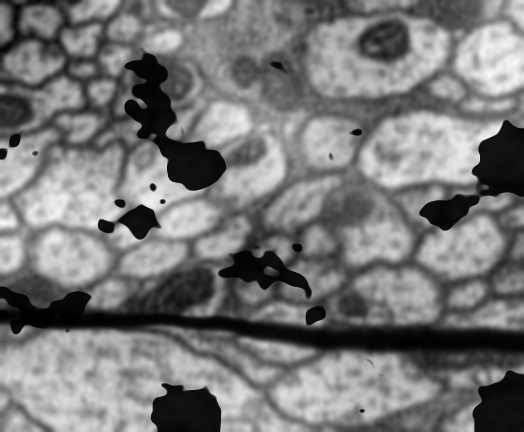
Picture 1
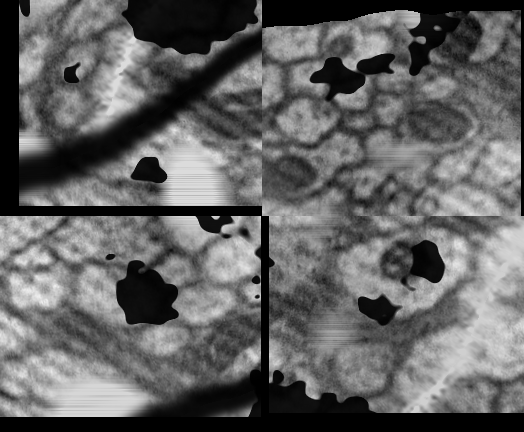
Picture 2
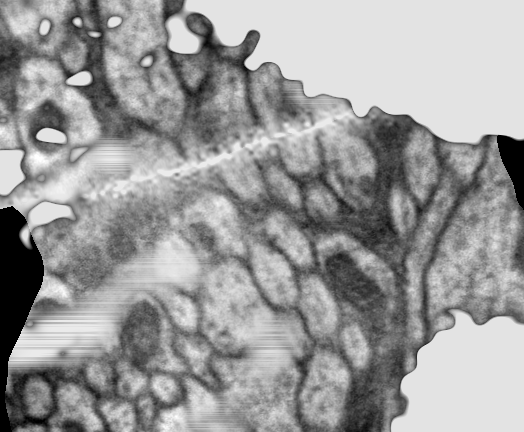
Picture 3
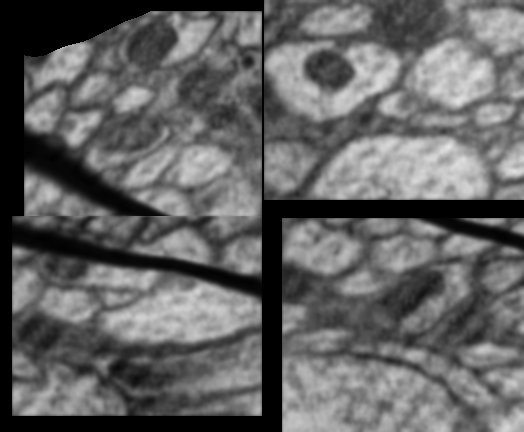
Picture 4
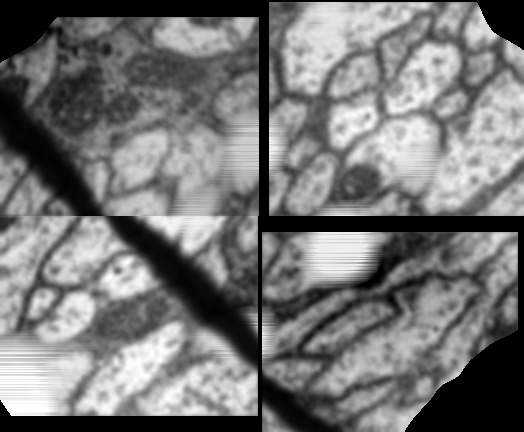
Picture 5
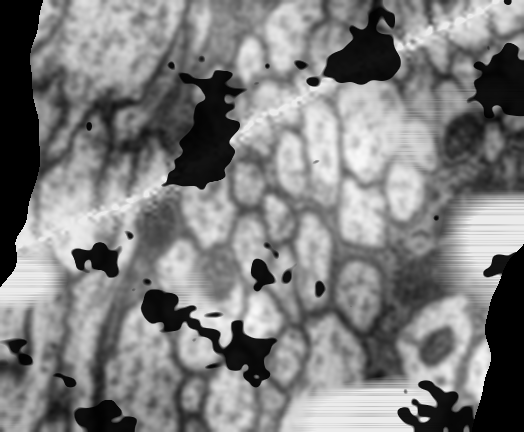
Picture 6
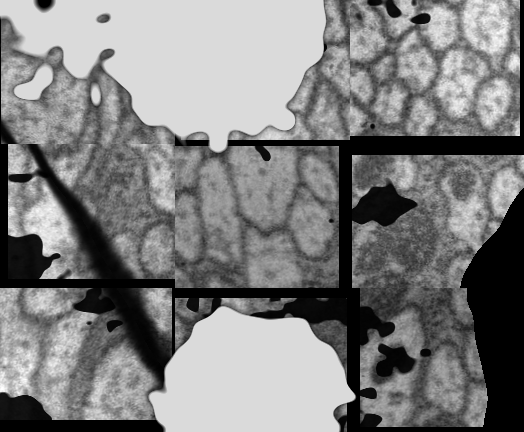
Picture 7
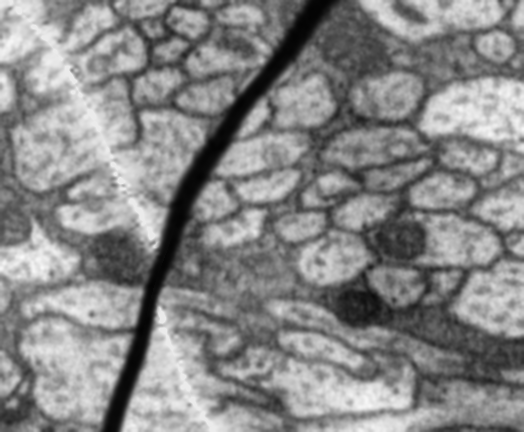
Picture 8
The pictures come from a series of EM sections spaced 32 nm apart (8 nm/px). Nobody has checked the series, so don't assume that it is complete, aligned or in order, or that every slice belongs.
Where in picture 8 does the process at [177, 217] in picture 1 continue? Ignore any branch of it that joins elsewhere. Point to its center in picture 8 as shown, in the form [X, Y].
[242, 158]

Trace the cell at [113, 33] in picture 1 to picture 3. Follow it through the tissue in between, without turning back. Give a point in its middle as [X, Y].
[100, 374]

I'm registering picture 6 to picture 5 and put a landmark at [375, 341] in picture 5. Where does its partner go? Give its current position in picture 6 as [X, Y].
[83, 192]

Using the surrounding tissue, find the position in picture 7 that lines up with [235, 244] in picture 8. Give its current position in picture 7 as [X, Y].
[153, 184]

